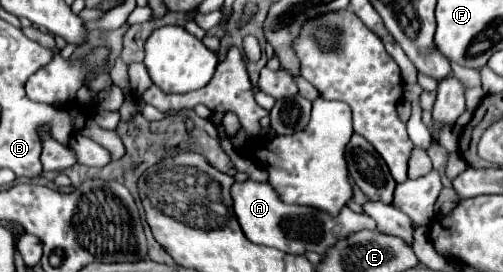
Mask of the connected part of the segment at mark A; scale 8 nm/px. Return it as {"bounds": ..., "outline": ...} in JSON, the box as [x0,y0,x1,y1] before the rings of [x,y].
{"bounds":[230,179,376,255],"outline":[[[248,179],[244,183],[234,183],[230,193],[232,193],[232,201],[234,201],[236,219],[244,231],[244,235],[256,245],[274,247],[284,253],[304,255],[306,251],[316,251],[316,253],[324,255],[326,249],[330,245],[334,245],[338,239],[348,237],[354,231],[368,229],[368,225],[376,225],[376,221],[370,215],[354,213],[348,207],[342,207],[342,211],[332,217],[330,213],[316,209],[316,207],[288,205],[278,197],[278,193],[268,183],[258,183],[252,179]]]}

